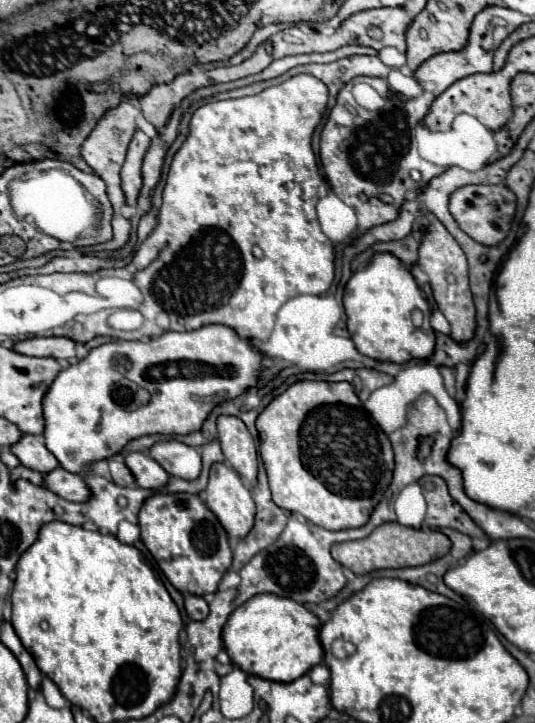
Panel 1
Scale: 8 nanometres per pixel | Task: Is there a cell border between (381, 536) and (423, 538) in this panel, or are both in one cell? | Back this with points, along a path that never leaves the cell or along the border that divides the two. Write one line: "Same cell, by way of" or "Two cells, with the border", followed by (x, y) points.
Same cell, by way of (385, 533)

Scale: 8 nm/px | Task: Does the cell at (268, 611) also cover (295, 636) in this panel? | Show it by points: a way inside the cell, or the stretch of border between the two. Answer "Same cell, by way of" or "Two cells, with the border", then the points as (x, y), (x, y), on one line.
Same cell, by way of (280, 623)

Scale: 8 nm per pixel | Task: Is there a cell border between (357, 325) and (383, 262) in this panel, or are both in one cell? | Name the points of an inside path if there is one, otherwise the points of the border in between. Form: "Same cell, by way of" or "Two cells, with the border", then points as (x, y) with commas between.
Same cell, by way of (360, 294)

